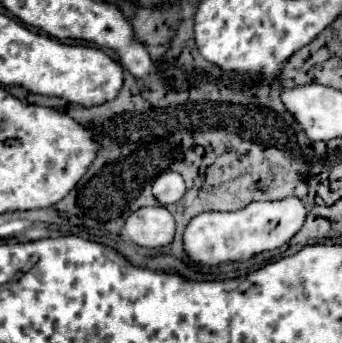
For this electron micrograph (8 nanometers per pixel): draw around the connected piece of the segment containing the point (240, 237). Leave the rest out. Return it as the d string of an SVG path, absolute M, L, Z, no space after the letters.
M298 196L272 202L252 202L236 212L205 212L190 220L184 232L184 248L196 264L216 266L232 260L248 260L254 254L286 244L302 228L304 218L306 206Z

